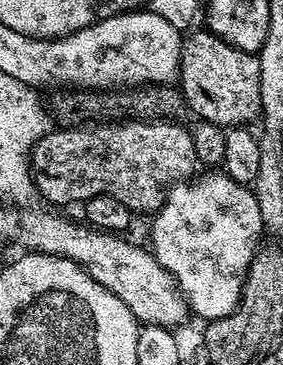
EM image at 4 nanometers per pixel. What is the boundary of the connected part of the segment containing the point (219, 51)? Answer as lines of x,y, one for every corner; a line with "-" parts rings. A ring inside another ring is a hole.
191,32
191,37
187,36
182,43
180,88
189,112
194,112
195,118
223,127
257,122
262,112
258,57
232,47
215,33
201,32

